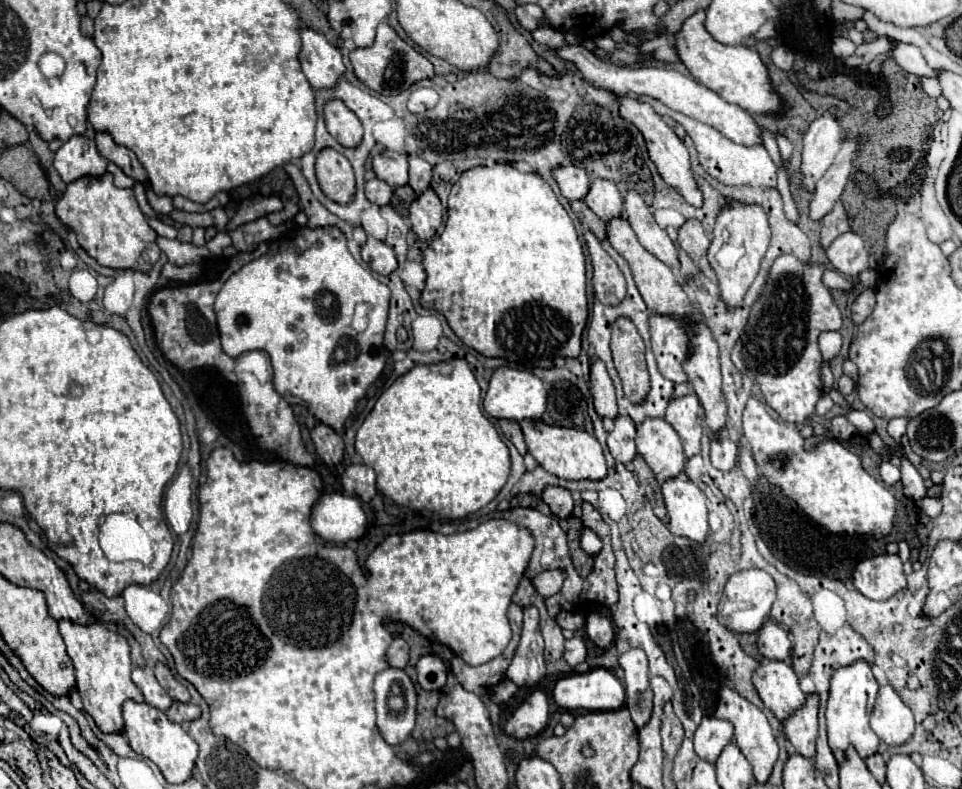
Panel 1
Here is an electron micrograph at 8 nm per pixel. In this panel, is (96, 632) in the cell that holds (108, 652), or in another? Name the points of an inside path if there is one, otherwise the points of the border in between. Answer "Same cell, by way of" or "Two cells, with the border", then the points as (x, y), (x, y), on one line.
Same cell, by way of (106, 657)

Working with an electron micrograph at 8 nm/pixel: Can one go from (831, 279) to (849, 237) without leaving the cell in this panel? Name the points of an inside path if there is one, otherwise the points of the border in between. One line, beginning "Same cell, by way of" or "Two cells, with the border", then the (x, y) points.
Two cells, with the border (831, 268), (836, 269), (838, 272), (841, 272), (847, 278), (856, 279)

